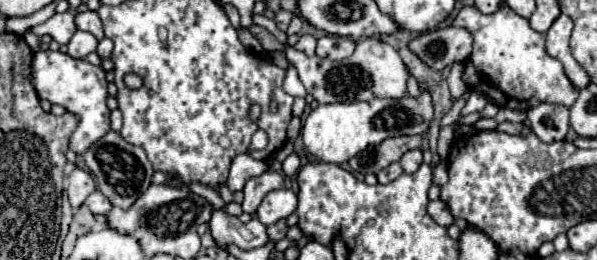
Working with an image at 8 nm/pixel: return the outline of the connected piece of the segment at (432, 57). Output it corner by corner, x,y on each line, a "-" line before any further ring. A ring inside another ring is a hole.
435,28
417,38
413,38
407,46
419,56
431,70
443,70
455,62
465,62
469,58
469,48
473,38
465,28

